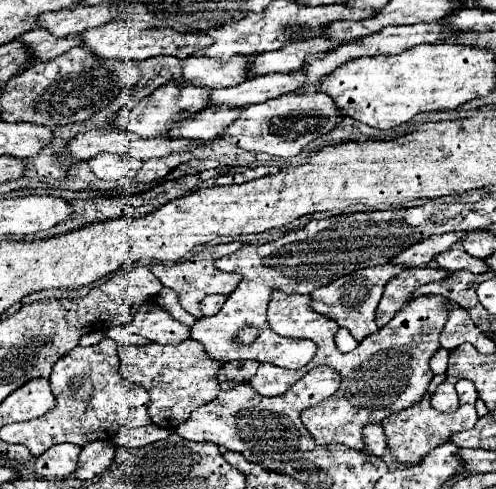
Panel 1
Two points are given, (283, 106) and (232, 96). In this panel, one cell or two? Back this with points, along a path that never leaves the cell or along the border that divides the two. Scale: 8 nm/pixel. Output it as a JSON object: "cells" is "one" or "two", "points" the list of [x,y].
{"cells":"two","points":[[242,108],[248,105],[265,103],[268,99],[275,99],[302,91]]}

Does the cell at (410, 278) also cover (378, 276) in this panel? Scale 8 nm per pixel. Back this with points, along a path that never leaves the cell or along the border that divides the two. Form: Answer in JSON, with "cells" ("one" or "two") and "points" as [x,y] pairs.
{"cells":"two","points":[[379,328],[375,320],[375,314],[380,299],[383,297],[384,289],[388,281],[391,281],[392,277],[396,277],[405,268]]}

